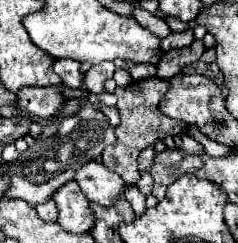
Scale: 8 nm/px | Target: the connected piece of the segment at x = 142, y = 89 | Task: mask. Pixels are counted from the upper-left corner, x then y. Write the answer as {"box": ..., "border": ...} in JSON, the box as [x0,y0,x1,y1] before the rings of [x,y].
{"box":[102,78,188,184],"border":[[[144,78],[144,80],[136,80],[136,84],[127,87],[117,87],[115,94],[118,98],[116,106],[120,113],[120,124],[114,128],[116,136],[118,136],[118,142],[114,146],[108,146],[104,152],[102,152],[102,164],[120,174],[120,178],[126,182],[126,184],[136,184],[140,180],[140,174],[138,174],[138,154],[148,148],[148,146],[154,146],[158,140],[164,140],[166,136],[172,136],[172,134],[180,134],[180,132],[188,132],[188,126],[186,122],[178,122],[174,118],[166,118],[166,114],[162,114],[158,110],[158,102],[168,94],[170,90],[170,82],[168,80],[162,80],[162,78]]]}

